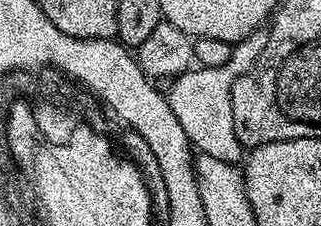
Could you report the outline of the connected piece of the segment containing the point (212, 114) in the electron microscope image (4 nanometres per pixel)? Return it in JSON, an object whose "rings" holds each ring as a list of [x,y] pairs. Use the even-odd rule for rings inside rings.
{"rings":[[[267,27],[254,30],[246,40],[240,40],[234,45],[230,62],[217,68],[193,66],[167,85],[166,95],[170,110],[174,110],[182,130],[186,130],[189,144],[197,153],[218,158],[221,162],[235,165],[241,163],[242,146],[234,134],[232,121],[232,87],[234,82],[238,82],[238,78],[242,78],[242,74],[249,72],[258,62],[262,50],[266,50],[268,45],[268,33]]]}

